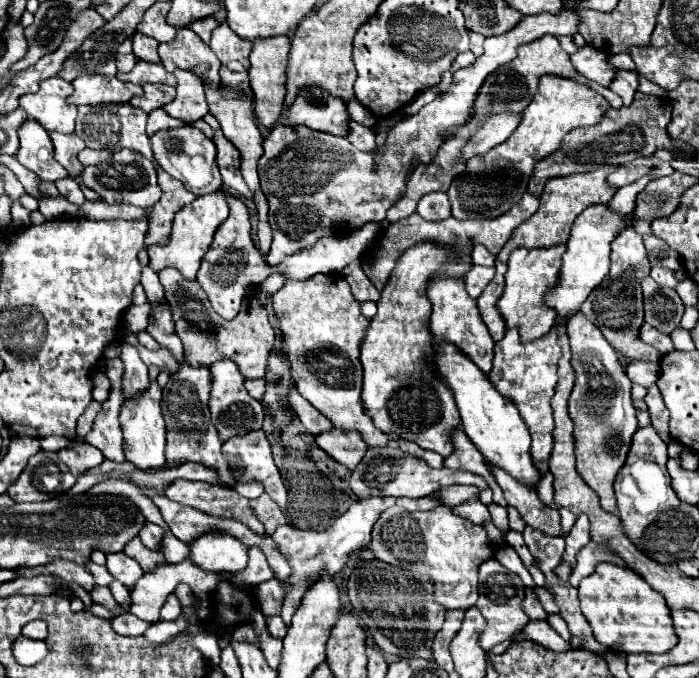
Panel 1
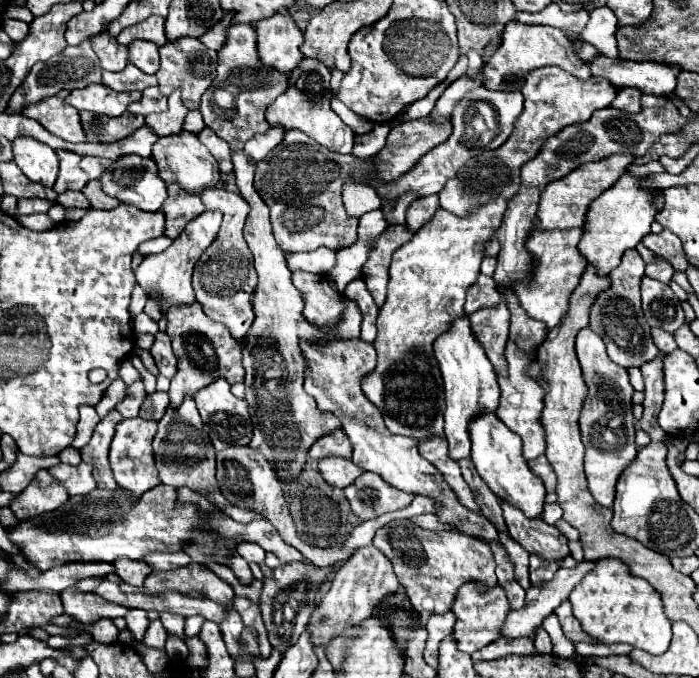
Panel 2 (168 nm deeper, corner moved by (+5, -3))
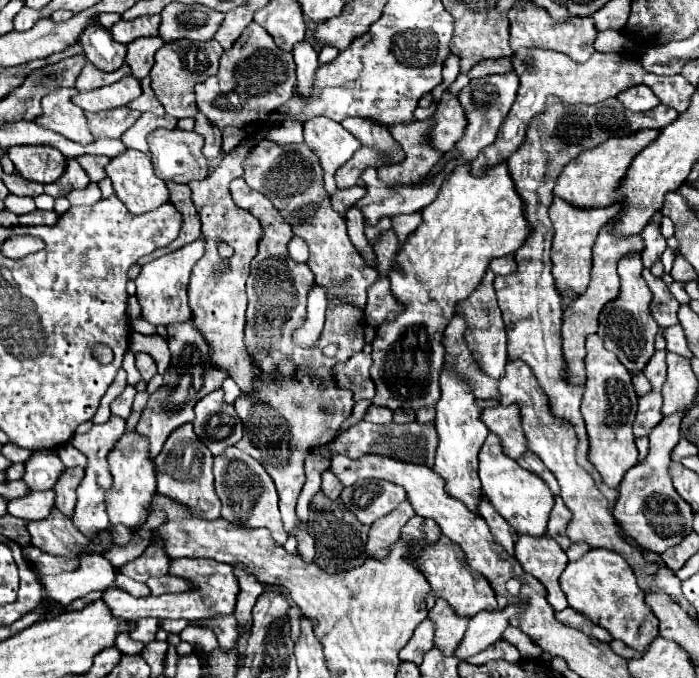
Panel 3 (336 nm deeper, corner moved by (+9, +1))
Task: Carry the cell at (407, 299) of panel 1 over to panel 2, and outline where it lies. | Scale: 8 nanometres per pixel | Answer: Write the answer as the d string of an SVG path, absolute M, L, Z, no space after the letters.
M495 198L477 206L467 218L459 218L439 208L407 244L395 250L389 266L387 302L379 310L377 338L373 342L377 350L377 368L363 380L363 392L385 412L383 418L389 432L415 436L417 440L431 434L443 436L443 382L431 346L455 318L467 316L463 310L465 292L479 276L485 244L499 230L505 210L505 198Z

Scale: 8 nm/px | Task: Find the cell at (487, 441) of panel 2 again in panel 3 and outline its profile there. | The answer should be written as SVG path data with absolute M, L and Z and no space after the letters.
M489 432L479 452L479 478L481 478L483 494L495 506L495 510L511 524L515 532L533 534L533 536L545 534L549 512L555 504L549 486L539 476L531 474L529 470L523 470L515 460L511 460L503 452L501 438L493 432Z

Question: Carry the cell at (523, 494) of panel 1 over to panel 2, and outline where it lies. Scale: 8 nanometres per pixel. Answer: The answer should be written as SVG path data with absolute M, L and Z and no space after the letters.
M501 502L501 508L511 538L529 554L537 554L547 562L559 562L569 556L567 538L555 526L545 524L541 518L529 520L521 510L507 502Z

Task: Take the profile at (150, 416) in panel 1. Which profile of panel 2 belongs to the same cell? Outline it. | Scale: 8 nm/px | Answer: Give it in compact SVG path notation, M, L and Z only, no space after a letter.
M139 416L117 424L117 432L111 442L109 462L111 462L111 470L113 470L117 486L123 488L131 500L139 500L143 492L161 484L157 470L155 470L155 458L153 458L153 448L151 448L155 434L157 434L157 422L143 420Z

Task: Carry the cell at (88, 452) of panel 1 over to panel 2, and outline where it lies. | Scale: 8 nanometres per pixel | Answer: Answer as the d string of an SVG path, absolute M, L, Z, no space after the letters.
M81 462L79 466L67 466L67 464L59 464L55 468L49 470L51 476L69 492L69 496L85 496L91 490L95 490L95 480L91 476L91 464Z

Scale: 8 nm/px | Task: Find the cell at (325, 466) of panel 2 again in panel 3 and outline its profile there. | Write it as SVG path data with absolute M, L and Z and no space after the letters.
M331 468L325 470L325 472L321 474L321 478L323 478L321 490L327 494L327 498L331 498L331 500L339 498L339 494L341 494L341 490L343 490L343 484L341 484L339 478L333 474L333 470L331 470Z

